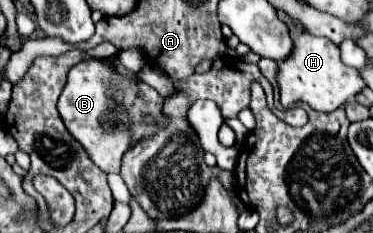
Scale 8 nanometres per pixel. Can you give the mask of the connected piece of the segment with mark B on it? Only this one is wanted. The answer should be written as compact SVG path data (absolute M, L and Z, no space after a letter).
M112 57L78 63L68 73L68 83L60 95L58 111L66 129L88 151L90 159L106 173L120 173L122 155L130 147L130 119L122 105L106 97L108 81L112 75L116 75Z

